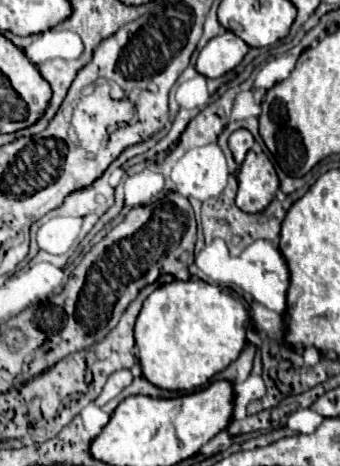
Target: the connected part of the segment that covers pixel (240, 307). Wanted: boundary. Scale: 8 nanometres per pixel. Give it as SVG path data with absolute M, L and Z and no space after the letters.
M202 280L188 282L170 282L156 288L144 302L138 316L138 330L134 328L134 340L138 348L138 364L142 376L168 392L192 392L194 388L204 386L214 374L228 368L232 360L238 358L246 344L246 328L250 324L250 306L242 296L232 290L222 290Z

